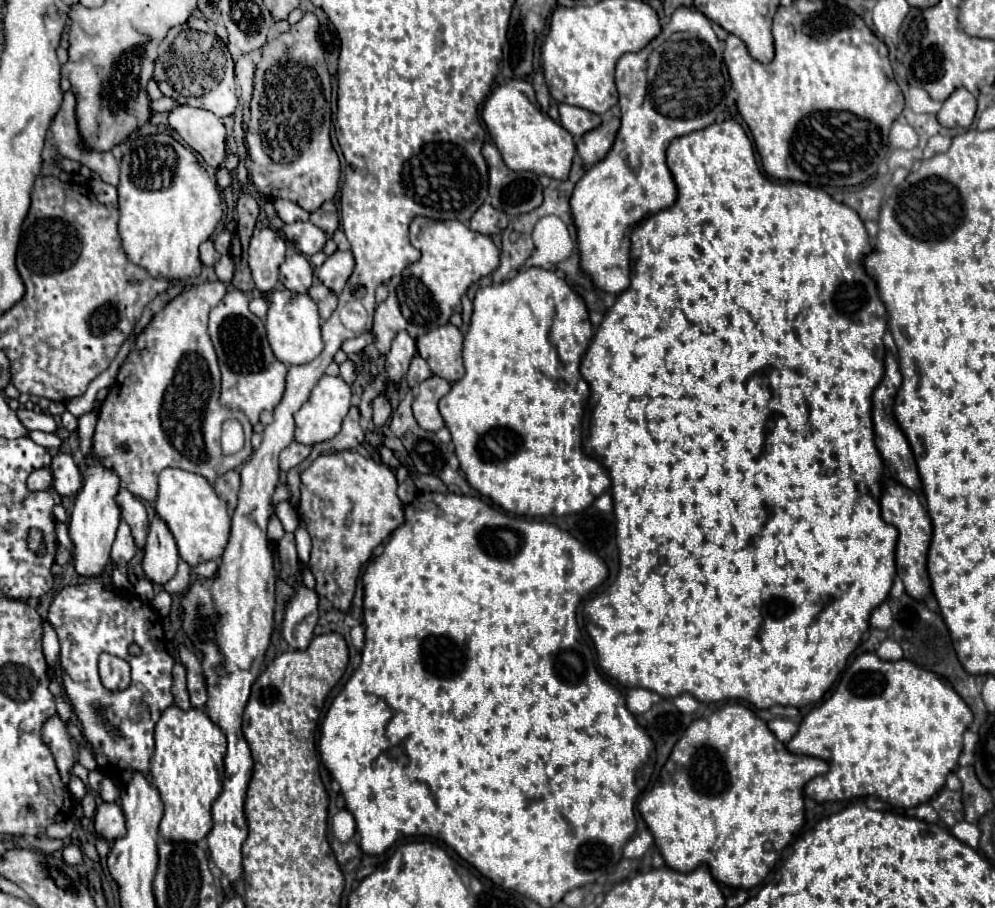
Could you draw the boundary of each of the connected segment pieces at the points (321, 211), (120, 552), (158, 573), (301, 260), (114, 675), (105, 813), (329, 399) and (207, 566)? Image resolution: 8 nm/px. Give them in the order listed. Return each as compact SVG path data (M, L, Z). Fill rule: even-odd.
M331 201L323 203L323 207L319 207L315 213L311 213L311 223L317 225L319 229L323 229L331 237L339 227L339 215L337 215L335 205Z
M121 521L119 529L117 529L117 539L115 539L113 549L111 549L111 559L119 567L125 567L133 559L135 553L137 553L137 545L135 545L135 539L131 535L131 529L125 521Z
M155 517L149 527L145 555L141 561L143 571L149 581L165 585L177 573L177 563L179 563L179 553L175 539L167 529L167 525L159 517Z
M289 255L283 265L281 265L281 283L285 285L285 289L295 291L295 293L307 293L313 281L313 269L309 265L309 261L301 255Z
M103 653L99 657L98 667L101 683L109 691L123 691L131 685L131 667L127 667L125 659Z
M101 803L93 817L95 833L105 841L115 841L123 835L123 811L117 803Z
M323 375L319 383L313 387L309 401L295 413L295 441L303 445L315 445L333 439L339 433L339 427L351 407L351 385L345 383L341 377Z
M217 561L201 563L201 565L197 565L197 567L195 567L195 571L193 571L193 573L195 573L195 575L199 575L199 577L209 579L209 577L213 577L213 575L217 573Z

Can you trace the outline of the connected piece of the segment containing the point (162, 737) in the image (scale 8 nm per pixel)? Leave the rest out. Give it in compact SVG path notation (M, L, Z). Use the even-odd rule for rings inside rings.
M171 705L155 725L155 755L151 759L151 779L159 789L165 811L161 837L171 843L199 843L211 831L211 803L223 787L223 755L227 739L221 729L201 709L181 711Z

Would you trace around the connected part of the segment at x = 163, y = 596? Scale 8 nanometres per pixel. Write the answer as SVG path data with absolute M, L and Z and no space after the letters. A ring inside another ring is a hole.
M157 593L155 599L153 599L153 607L155 607L155 611L157 611L159 615L163 615L163 617L169 615L171 605L173 605L173 597L171 597L169 593Z

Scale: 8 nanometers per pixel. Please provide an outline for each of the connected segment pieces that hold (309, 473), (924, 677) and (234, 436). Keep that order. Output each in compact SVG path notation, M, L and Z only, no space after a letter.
M339 451L317 457L311 467L301 473L301 505L299 511L305 519L307 531L313 539L311 549L311 573L317 579L315 591L325 597L335 609L347 611L355 595L357 577L361 567L369 561L375 547L383 543L401 523L403 523L403 503L397 497L397 479L391 467L385 463L375 463L359 455L357 451Z
M863 653L843 671L833 695L801 721L787 749L829 763L825 775L817 775L805 785L805 795L817 803L873 795L897 807L917 807L927 803L945 785L945 777L955 771L963 751L963 731L971 721L971 709L941 675L921 669L907 659L883 661L875 653Z
M225 421L223 423L223 437L221 437L223 453L233 455L243 447L243 429L239 421Z

